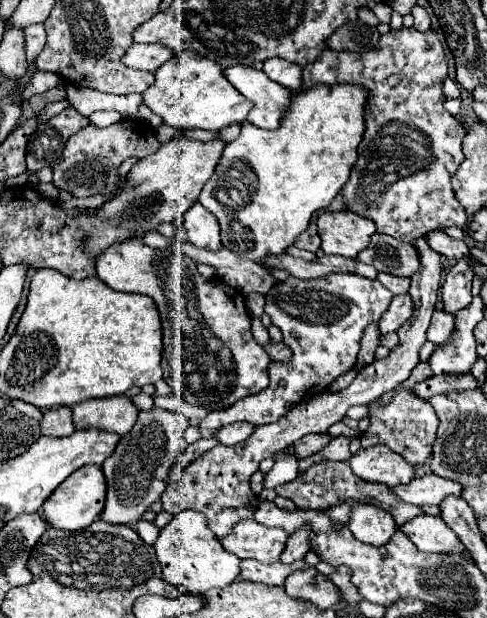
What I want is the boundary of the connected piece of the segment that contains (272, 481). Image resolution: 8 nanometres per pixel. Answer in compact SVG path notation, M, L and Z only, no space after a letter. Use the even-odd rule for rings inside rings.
M287 449L275 453L273 459L275 460L275 465L265 475L263 482L264 488L268 489L275 489L275 487L289 483L289 481L293 481L297 477L297 460L289 458Z

